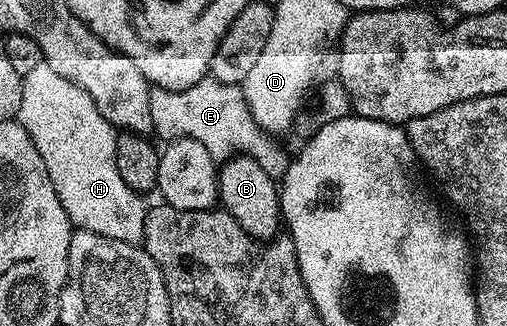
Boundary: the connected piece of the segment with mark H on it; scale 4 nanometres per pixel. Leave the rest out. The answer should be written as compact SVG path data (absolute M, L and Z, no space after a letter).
M44 62L35 66L35 70L23 76L21 81L23 102L19 105L16 121L23 126L23 130L27 130L31 142L35 142L35 150L39 150L43 166L47 166L51 186L55 186L55 194L59 194L59 202L63 202L63 210L67 210L69 221L77 228L103 234L105 238L140 245L145 239L146 197L131 190L131 186L123 182L119 166L115 166L118 129L111 122L107 122L103 114L99 114L99 106L91 102L91 94L87 94L87 90L79 90L75 82L63 78L63 74L51 70L51 66Z

